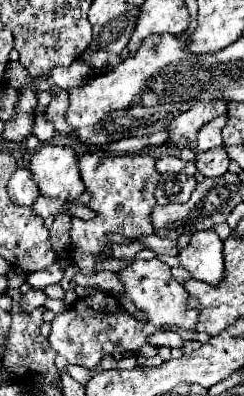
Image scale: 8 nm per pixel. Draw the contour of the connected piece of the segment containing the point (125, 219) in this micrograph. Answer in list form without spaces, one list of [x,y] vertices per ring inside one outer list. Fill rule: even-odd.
[[[85,153],[79,157],[79,171],[85,183],[85,191],[91,195],[89,209],[95,211],[95,217],[91,221],[83,221],[77,217],[71,219],[69,255],[83,275],[93,275],[97,263],[113,259],[103,255],[103,251],[111,247],[111,239],[107,237],[109,233],[119,233],[129,237],[155,233],[155,227],[151,223],[151,213],[157,207],[157,199],[153,193],[161,175],[155,169],[155,157],[151,157],[149,153],[115,155],[115,157]]]

